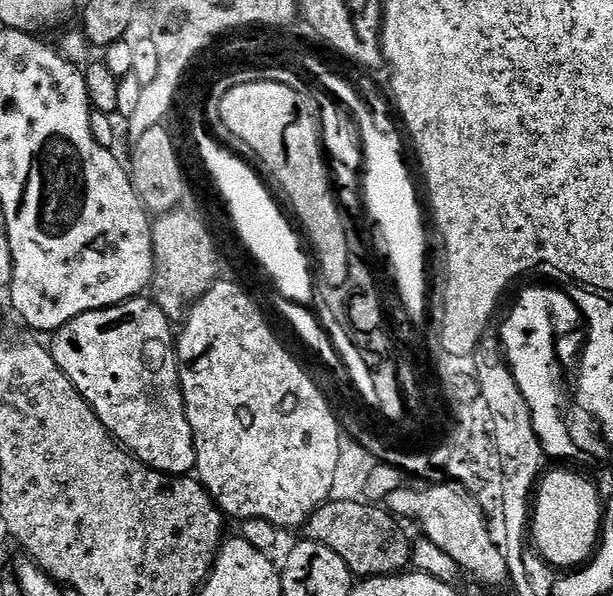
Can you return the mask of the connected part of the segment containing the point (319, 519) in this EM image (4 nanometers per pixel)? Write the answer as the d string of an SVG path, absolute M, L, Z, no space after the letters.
M329 498L328 502L317 507L316 512L308 517L307 523L302 528L302 534L307 542L321 543L326 545L326 549L338 553L338 557L342 557L342 561L346 561L353 576L379 577L381 575L399 575L409 570L414 543L413 540L408 540L407 533L400 528L400 525L402 525L401 520L383 506L373 505L368 501L355 503L354 501L334 501Z

